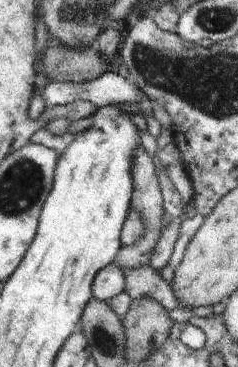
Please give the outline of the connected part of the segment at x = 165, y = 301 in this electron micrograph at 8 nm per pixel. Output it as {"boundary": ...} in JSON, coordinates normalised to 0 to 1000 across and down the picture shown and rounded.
{"boundary":[[[622,722],[542,733],[508,730],[525,752],[521,793],[555,817],[634,807],[702,847],[761,837],[723,779],[685,763],[672,741],[639,736]]]}

